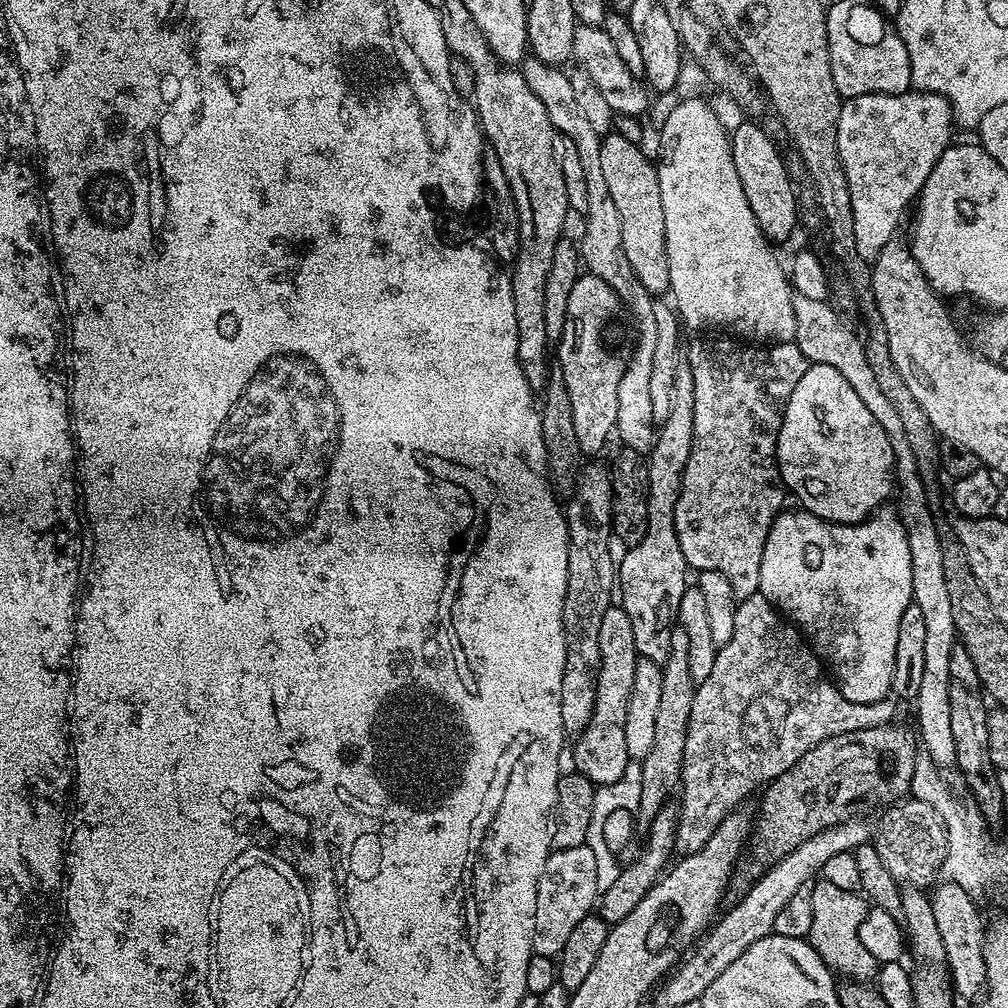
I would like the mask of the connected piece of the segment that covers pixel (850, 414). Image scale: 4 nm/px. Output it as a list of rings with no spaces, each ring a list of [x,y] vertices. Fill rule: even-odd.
[[[809,364],[798,386],[794,386],[794,394],[790,394],[790,402],[786,402],[782,426],[776,435],[776,461],[785,489],[798,496],[800,508],[832,524],[861,524],[873,512],[885,507],[887,500],[884,499],[894,492],[896,459],[890,438],[886,438],[886,430],[878,426],[874,414],[870,414],[862,398],[858,398],[850,382],[846,382],[834,366]]]

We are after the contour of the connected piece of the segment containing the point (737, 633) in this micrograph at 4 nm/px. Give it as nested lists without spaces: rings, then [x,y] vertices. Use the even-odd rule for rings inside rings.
[[[762,595],[739,601],[734,614],[734,635],[726,646],[718,649],[714,670],[696,686],[694,706],[690,706],[690,726],[686,726],[686,754],[678,789],[676,818],[676,852],[689,856],[718,830],[718,826],[756,787],[778,779],[798,758],[832,736],[870,730],[870,726],[891,724],[897,719],[895,699],[863,704],[850,702],[830,679],[825,665],[812,651],[809,641],[799,628],[793,626],[772,603]]]

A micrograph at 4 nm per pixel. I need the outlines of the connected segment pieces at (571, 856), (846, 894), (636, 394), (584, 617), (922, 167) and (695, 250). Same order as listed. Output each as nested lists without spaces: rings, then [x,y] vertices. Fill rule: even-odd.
[[[586,844],[549,852],[546,866],[542,866],[542,874],[538,878],[533,953],[537,956],[559,957],[574,926],[578,926],[582,918],[593,915],[599,895],[597,863],[594,862],[593,851]]]
[[[820,878],[812,884],[811,909],[814,919],[810,926],[807,941],[812,949],[826,962],[826,966],[837,977],[848,982],[872,982],[877,979],[878,965],[874,954],[862,946],[862,938],[858,938],[858,926],[862,926],[862,918],[866,918],[870,904],[860,892],[841,890],[831,882]]]
[[[535,58],[525,59],[522,71],[530,90],[534,90],[534,94],[538,94],[542,106],[546,106],[546,114],[550,114],[550,122],[556,127],[557,133],[570,138],[570,142],[574,142],[574,146],[578,149],[578,159],[582,162],[582,170],[586,173],[587,201],[586,210],[582,216],[584,233],[580,238],[578,237],[579,256],[583,267],[591,275],[602,278],[606,282],[606,286],[610,286],[610,290],[614,290],[614,294],[618,294],[618,298],[624,303],[625,313],[630,317],[631,327],[634,329],[634,343],[630,348],[628,365],[622,374],[622,382],[618,382],[618,418],[614,432],[618,440],[620,436],[619,443],[623,447],[633,448],[636,452],[647,454],[652,451],[652,443],[656,441],[658,431],[654,418],[654,402],[650,402],[650,374],[654,363],[654,342],[658,338],[654,323],[654,306],[657,301],[654,299],[653,293],[648,292],[646,286],[642,286],[642,282],[638,280],[638,274],[634,274],[634,266],[630,266],[630,258],[626,258],[626,250],[622,250],[622,221],[618,218],[618,209],[614,207],[614,197],[610,194],[610,185],[606,183],[606,178],[602,175],[602,150],[600,149],[602,137],[590,127],[590,122],[586,122],[586,118],[582,118],[582,110],[578,110],[578,105],[574,103],[574,90],[570,90],[568,72],[550,64],[543,64]]]
[[[607,467],[583,469],[566,506],[568,517],[568,555],[566,600],[563,603],[563,628],[566,630],[566,669],[562,678],[561,715],[564,731],[567,735],[578,736],[584,732],[593,716],[596,705],[597,674],[601,668],[601,654],[599,653],[599,629],[602,626],[603,615],[613,605],[618,574],[612,564],[610,542],[612,534],[612,478]]]
[[[909,90],[902,94],[862,94],[847,97],[838,114],[838,158],[844,167],[850,186],[850,210],[854,210],[854,246],[869,262],[876,260],[882,246],[897,233],[900,214],[919,197],[930,170],[953,143],[952,107],[945,96],[937,92]]]
[[[684,100],[676,104],[668,112],[664,125],[660,128],[660,160],[655,161],[658,174],[658,190],[662,190],[662,218],[666,222],[666,258],[670,266],[670,289],[674,307],[682,321],[683,327],[688,328],[725,328],[725,333],[748,342],[763,342],[765,345],[790,344],[796,339],[794,326],[794,289],[790,283],[789,273],[780,265],[773,245],[764,237],[754,213],[750,211],[750,202],[746,202],[746,193],[742,190],[742,181],[738,179],[738,170],[734,170],[732,157],[732,142],[729,129],[724,129],[720,116],[704,100]]]

